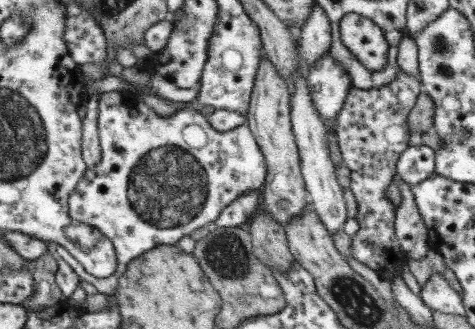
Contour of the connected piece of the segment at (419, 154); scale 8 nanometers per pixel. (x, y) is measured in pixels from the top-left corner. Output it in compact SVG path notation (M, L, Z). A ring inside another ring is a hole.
M414 141L412 145L408 145L408 149L398 157L396 163L396 175L400 181L404 181L406 185L414 187L420 181L428 179L434 175L434 149L420 145L418 141Z

